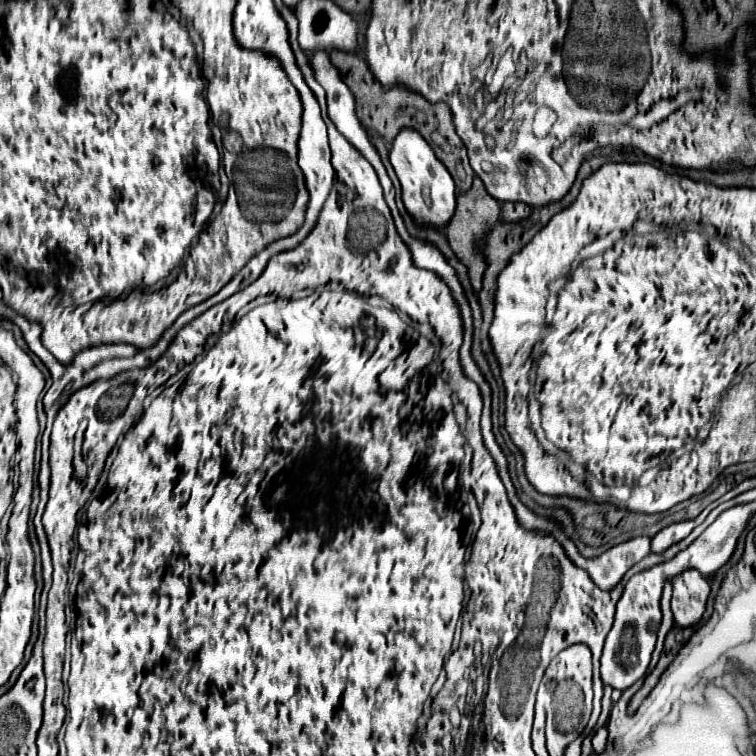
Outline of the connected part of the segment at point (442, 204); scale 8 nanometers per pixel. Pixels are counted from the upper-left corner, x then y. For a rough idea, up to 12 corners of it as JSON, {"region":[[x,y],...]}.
{"region":[[411,128],[389,160],[409,214],[443,228],[455,182],[431,144]]}

